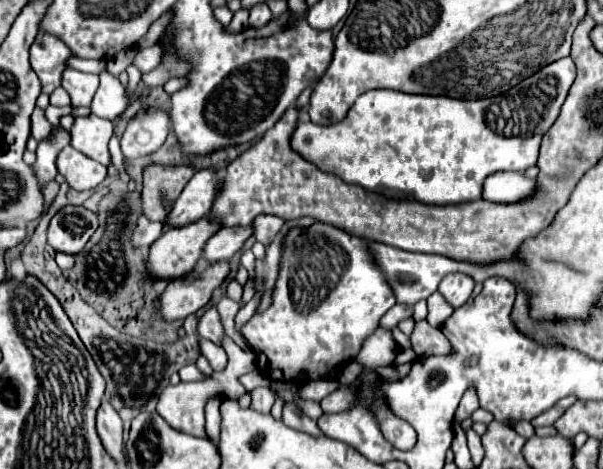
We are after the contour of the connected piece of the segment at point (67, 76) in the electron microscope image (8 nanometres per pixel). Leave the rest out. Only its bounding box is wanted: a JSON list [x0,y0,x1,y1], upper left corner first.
[61,69,99,107]

